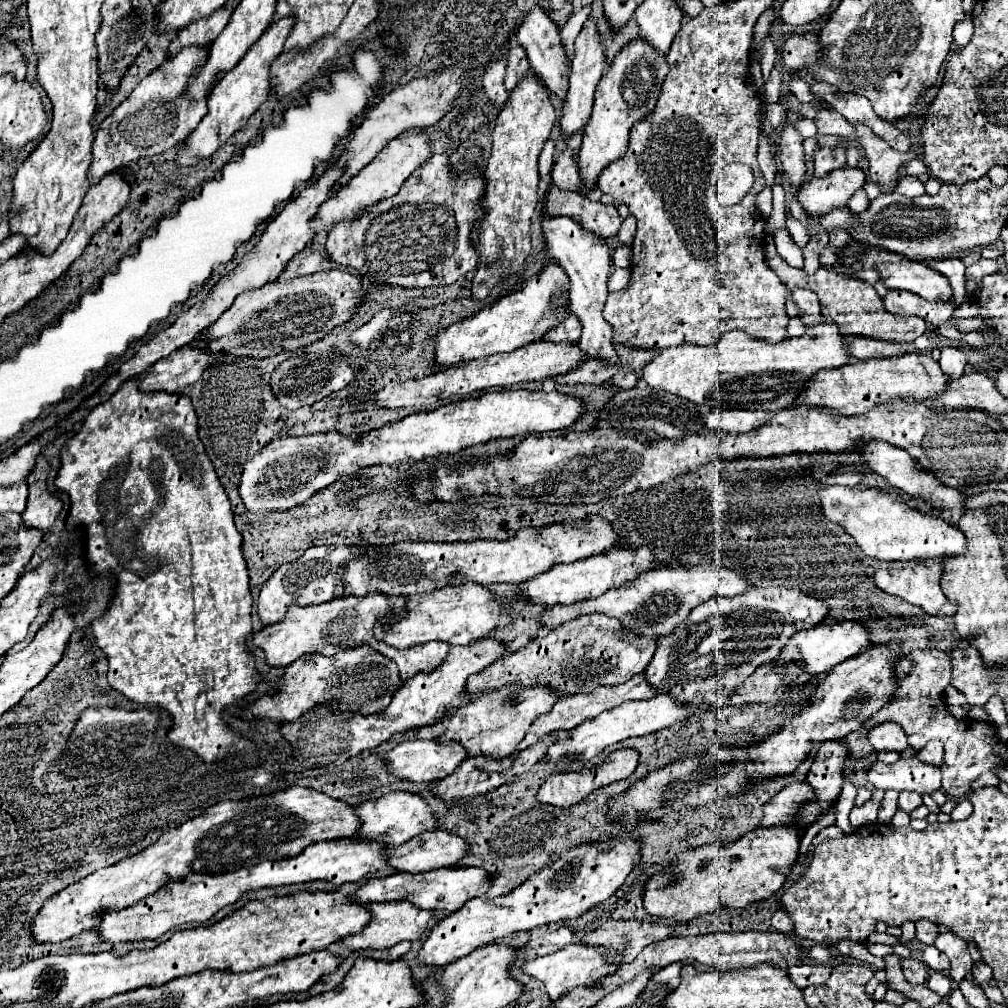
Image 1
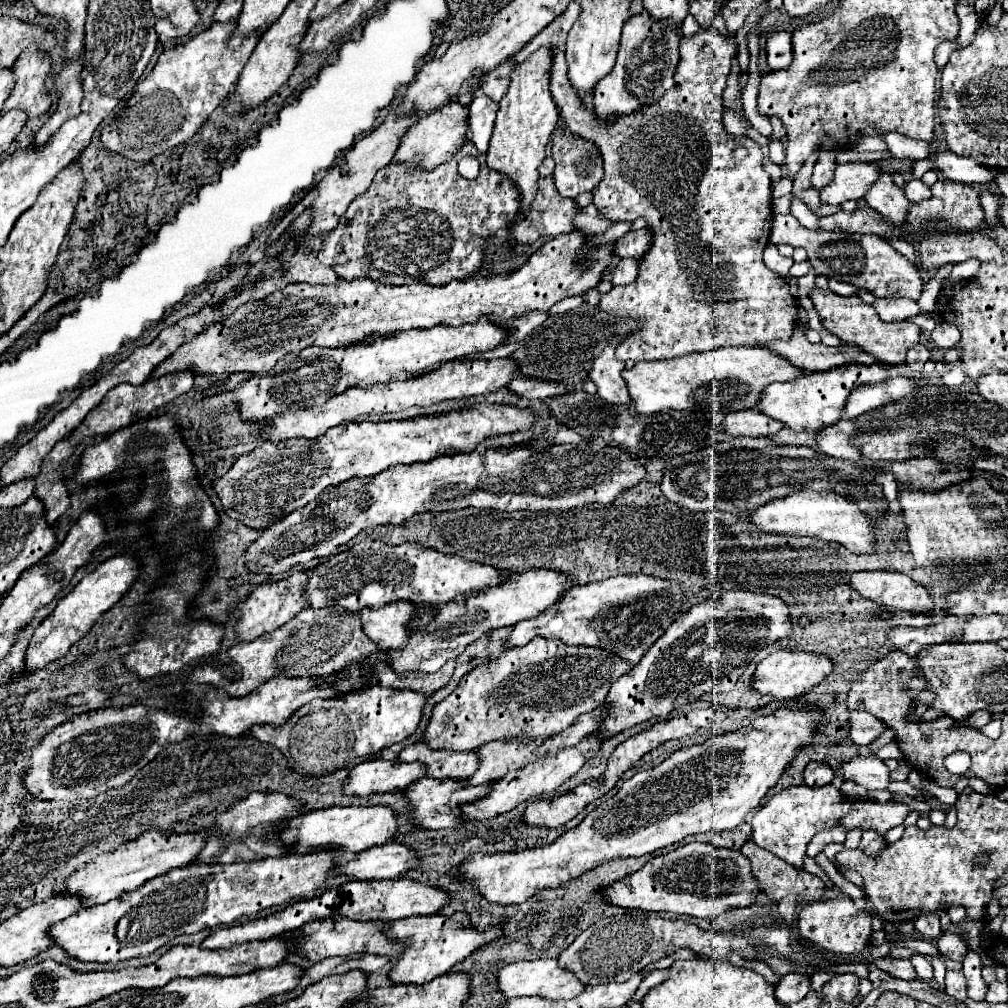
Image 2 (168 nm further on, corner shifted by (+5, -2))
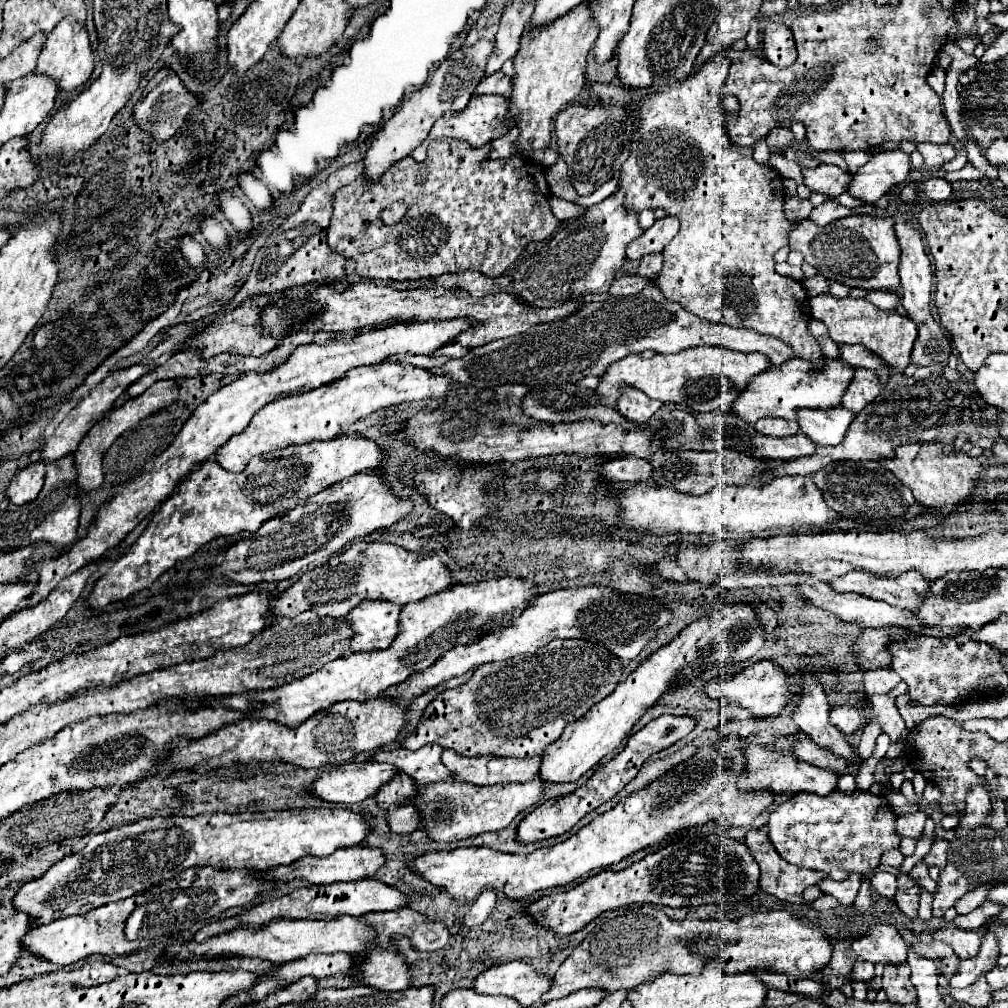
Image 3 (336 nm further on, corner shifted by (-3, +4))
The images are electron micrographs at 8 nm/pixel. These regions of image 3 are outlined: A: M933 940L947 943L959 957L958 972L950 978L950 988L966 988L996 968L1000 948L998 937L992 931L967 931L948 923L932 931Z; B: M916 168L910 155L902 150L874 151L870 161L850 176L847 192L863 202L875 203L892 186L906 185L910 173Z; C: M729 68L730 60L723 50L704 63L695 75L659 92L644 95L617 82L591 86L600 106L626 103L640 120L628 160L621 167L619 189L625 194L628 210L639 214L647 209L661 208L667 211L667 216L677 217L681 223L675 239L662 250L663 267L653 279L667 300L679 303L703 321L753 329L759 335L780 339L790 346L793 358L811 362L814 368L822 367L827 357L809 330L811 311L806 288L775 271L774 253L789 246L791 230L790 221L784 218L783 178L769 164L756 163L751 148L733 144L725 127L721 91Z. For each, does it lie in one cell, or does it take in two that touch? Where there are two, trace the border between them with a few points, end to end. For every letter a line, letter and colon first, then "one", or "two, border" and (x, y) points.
A: two, border (982, 933), (978, 952), (970, 958), (959, 960)
B: one
C: one

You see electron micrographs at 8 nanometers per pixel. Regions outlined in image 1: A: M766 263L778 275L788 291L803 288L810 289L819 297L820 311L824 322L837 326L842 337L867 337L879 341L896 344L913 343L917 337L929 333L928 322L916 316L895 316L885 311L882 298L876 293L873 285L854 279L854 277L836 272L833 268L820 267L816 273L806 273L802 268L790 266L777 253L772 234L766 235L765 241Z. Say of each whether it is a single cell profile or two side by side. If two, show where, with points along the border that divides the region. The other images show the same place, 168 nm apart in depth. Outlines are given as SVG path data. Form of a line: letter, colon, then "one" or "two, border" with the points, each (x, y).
A: one

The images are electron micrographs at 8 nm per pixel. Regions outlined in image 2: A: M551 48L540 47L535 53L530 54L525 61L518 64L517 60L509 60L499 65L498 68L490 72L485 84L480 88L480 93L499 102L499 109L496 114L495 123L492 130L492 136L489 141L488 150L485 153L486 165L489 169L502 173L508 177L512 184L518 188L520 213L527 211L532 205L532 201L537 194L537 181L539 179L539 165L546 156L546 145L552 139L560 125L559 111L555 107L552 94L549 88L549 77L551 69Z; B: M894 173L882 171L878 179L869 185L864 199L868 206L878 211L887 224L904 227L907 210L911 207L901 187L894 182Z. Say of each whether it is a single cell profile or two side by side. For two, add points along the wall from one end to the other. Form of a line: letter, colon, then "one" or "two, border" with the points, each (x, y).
A: two, border (518, 64), (511, 71), (508, 88), (499, 99), (499, 102)
B: one

